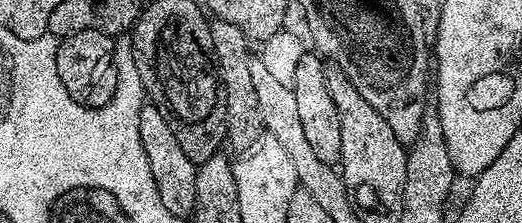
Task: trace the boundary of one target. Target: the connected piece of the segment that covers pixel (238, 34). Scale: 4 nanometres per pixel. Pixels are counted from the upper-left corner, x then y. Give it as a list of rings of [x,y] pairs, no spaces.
[[[215,19],[211,23],[211,55],[217,68],[221,84],[221,94],[227,105],[227,137],[235,153],[242,153],[256,144],[257,137],[265,133],[261,105],[257,102],[257,92],[253,85],[253,73],[249,73],[249,65],[253,52],[249,48],[249,40],[237,25],[229,25],[229,21]]]

